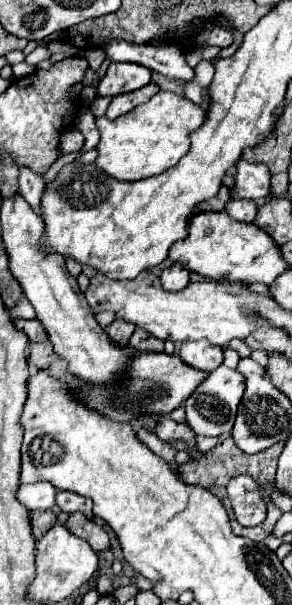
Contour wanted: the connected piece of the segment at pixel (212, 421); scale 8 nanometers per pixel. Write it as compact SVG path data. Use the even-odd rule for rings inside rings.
M220 365L184 401L188 425L196 435L210 435L210 437L218 437L226 431L232 431L236 409L242 395L244 395L244 377L236 369L228 369L226 365Z

